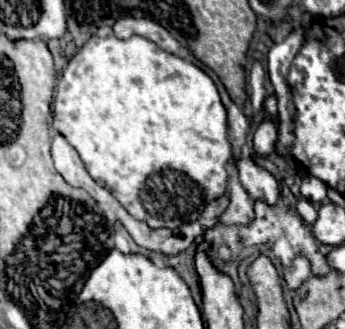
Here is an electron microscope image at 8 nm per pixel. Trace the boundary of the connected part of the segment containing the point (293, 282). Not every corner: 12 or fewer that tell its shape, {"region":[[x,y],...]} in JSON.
{"region":[[296,257],[284,269],[290,291],[298,289],[308,275],[308,259]]}

